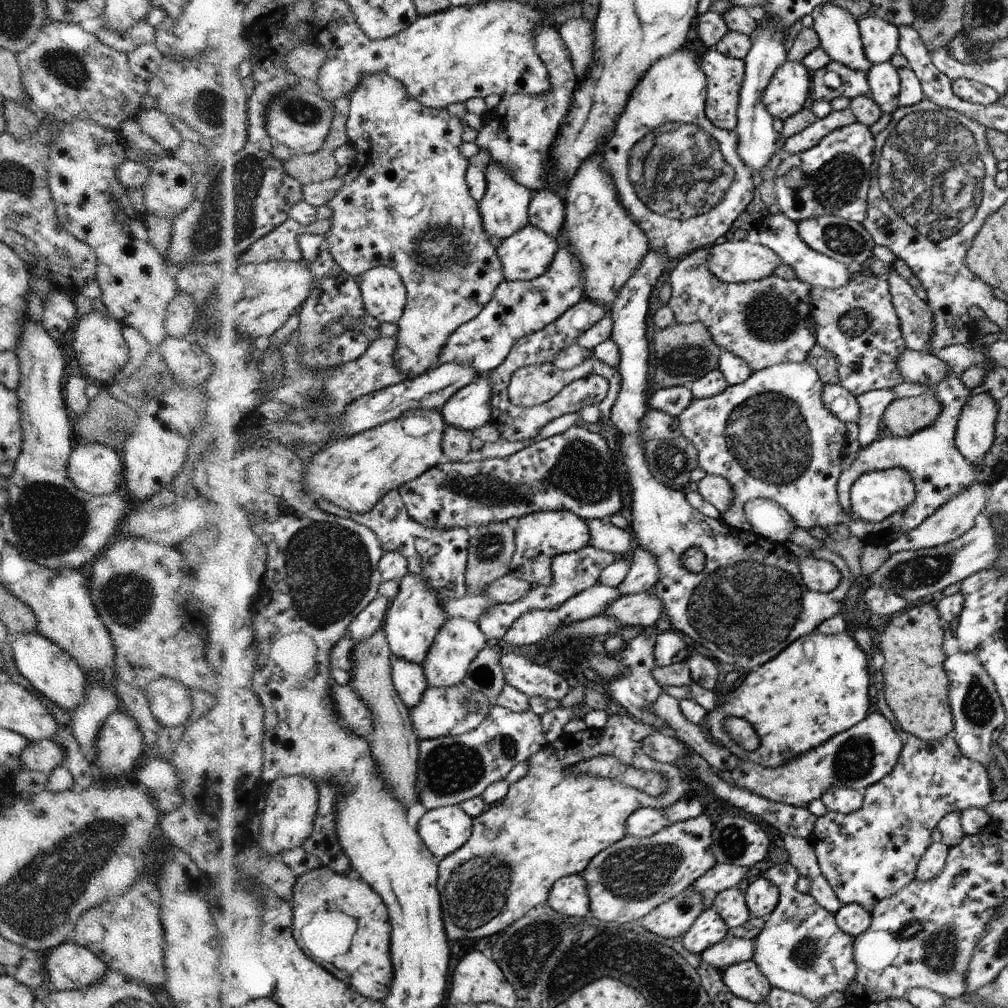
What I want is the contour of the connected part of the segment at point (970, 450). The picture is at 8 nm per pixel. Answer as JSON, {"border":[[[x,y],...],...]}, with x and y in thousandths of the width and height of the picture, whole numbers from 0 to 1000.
{"border":[[[978,390],[964,392],[954,408],[947,431],[951,447],[962,458],[973,459],[987,434],[986,420],[992,409],[987,397]]]}

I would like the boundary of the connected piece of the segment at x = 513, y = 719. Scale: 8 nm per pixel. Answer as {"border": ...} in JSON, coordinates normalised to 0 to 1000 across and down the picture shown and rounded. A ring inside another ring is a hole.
{"border":[[[490,698],[479,708],[479,716],[468,726],[417,735],[415,780],[418,796],[425,804],[457,799],[475,791],[488,777],[499,775],[510,759],[526,753],[542,737],[538,715],[528,704],[511,707]]]}

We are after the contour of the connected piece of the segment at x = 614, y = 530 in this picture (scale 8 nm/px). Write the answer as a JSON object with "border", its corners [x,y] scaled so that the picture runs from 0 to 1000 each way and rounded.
{"border":[[[587,515],[586,535],[589,544],[624,553],[630,541],[629,533],[622,526],[612,523],[605,515]]]}

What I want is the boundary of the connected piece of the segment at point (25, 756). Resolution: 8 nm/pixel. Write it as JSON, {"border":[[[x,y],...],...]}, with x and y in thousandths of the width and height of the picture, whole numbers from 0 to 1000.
{"border":[[[53,732],[30,735],[22,744],[19,750],[20,765],[42,765],[50,768],[61,758],[63,744],[53,735]]]}

